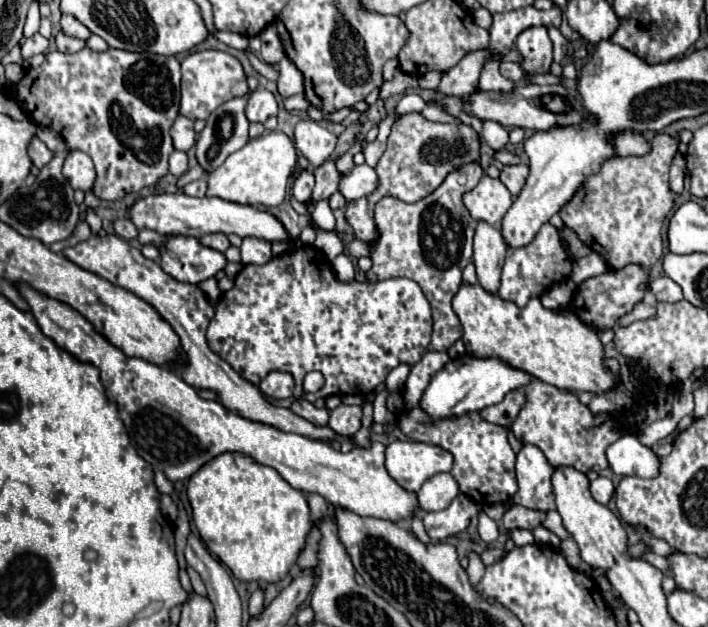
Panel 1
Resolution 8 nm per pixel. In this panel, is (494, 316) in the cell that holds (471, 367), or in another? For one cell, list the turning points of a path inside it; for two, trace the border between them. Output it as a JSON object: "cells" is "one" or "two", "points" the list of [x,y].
{"cells":"two","points":[[466,352],[478,358],[500,358],[500,360],[508,362],[510,366],[532,374],[533,378]]}

